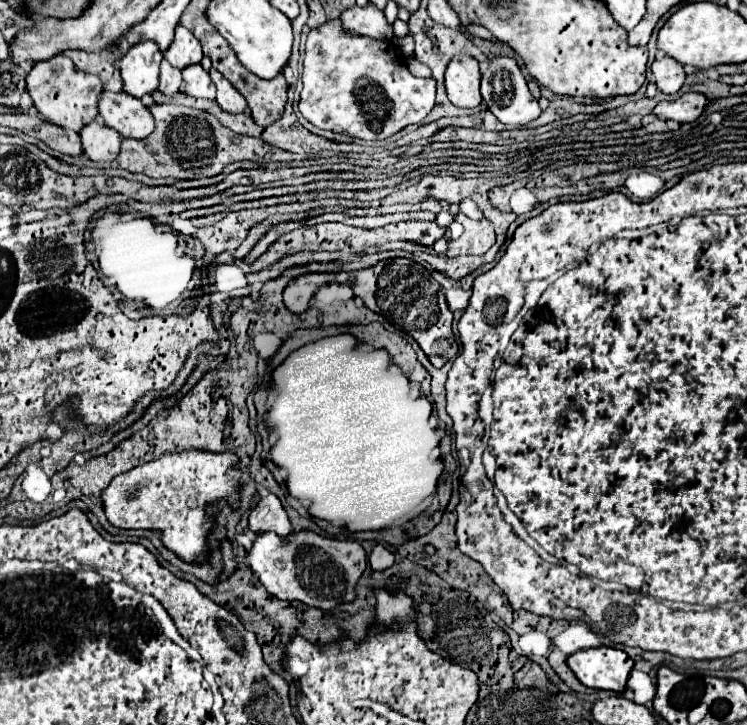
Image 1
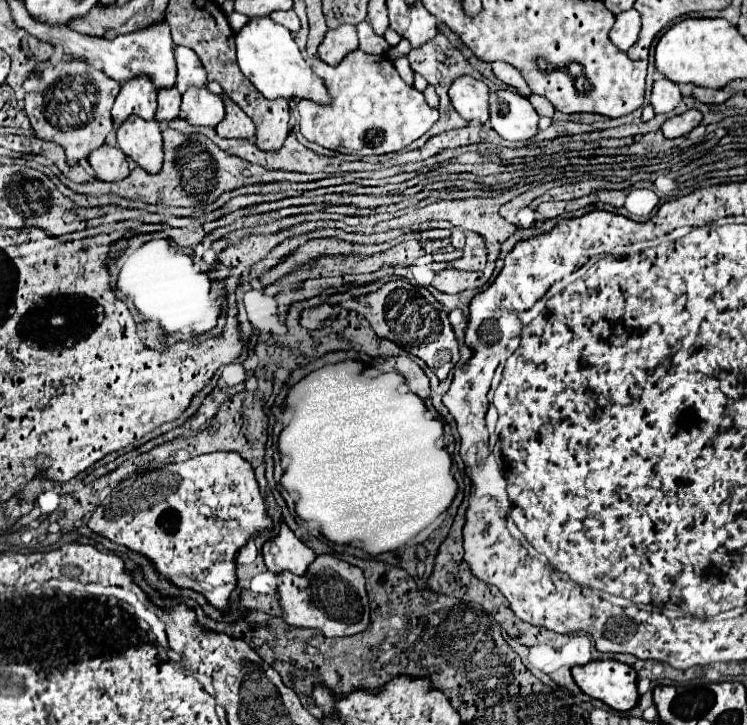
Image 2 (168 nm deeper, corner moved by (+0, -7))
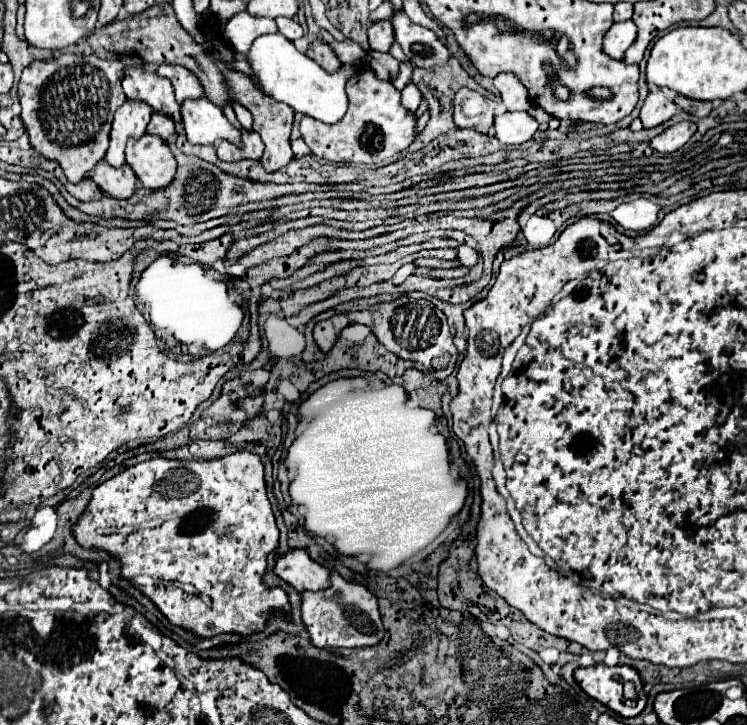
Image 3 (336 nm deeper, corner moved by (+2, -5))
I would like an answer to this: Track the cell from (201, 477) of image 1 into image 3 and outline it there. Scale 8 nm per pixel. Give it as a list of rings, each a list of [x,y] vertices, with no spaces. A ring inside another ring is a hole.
[[[240,451],[240,453],[234,453],[234,455],[228,455],[224,459],[212,459],[212,461],[172,461],[172,459],[164,459],[164,457],[156,457],[156,459],[150,459],[150,461],[144,461],[144,463],[138,463],[134,467],[128,467],[124,469],[122,473],[114,475],[112,479],[104,481],[102,485],[98,485],[94,491],[92,491],[92,499],[90,503],[86,505],[84,513],[80,515],[80,519],[72,525],[72,535],[74,539],[80,543],[80,547],[84,549],[102,549],[106,551],[108,555],[112,557],[118,557],[120,559],[120,567],[122,567],[122,573],[120,577],[126,579],[126,581],[132,581],[136,577],[150,577],[150,579],[158,579],[158,581],[168,581],[168,583],[190,583],[198,589],[198,597],[188,597],[188,607],[176,607],[172,605],[168,611],[162,611],[166,615],[166,619],[176,625],[176,627],[182,627],[186,631],[190,631],[194,637],[202,637],[202,639],[210,639],[214,635],[220,635],[220,633],[236,633],[236,635],[252,635],[252,633],[260,633],[264,631],[268,619],[278,613],[278,611],[284,611],[288,615],[288,621],[290,621],[290,601],[288,601],[288,595],[282,587],[278,585],[266,585],[264,583],[264,573],[268,571],[268,555],[272,551],[278,549],[278,537],[280,537],[280,531],[276,527],[276,521],[274,521],[274,513],[272,513],[272,507],[270,507],[270,501],[268,501],[268,495],[266,495],[266,481],[264,481],[264,463],[258,455],[254,453],[248,453],[248,451]],[[202,595],[210,597],[210,601],[204,601]]]

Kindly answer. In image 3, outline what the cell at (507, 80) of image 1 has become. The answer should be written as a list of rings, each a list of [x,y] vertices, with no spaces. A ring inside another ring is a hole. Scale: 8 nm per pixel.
[[[500,113],[494,121],[494,135],[504,145],[522,145],[538,131],[538,123],[530,113]]]

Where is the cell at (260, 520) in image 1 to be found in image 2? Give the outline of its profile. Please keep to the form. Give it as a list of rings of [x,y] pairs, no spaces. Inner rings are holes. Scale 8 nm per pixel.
[[[280,521],[276,535],[264,543],[262,557],[272,573],[290,571],[294,575],[304,575],[306,567],[316,559],[316,553],[308,549],[284,521]]]

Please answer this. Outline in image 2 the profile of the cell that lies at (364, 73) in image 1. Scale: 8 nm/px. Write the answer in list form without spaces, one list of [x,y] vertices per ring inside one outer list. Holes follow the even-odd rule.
[[[352,51],[336,67],[330,67],[316,57],[312,61],[312,71],[326,83],[330,107],[300,99],[300,133],[322,147],[354,153],[358,157],[394,153],[422,137],[438,121],[438,109],[430,107],[424,101],[424,95],[400,77],[388,55]]]

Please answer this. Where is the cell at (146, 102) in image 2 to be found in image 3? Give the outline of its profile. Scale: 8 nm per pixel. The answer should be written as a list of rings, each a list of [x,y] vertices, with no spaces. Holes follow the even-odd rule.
[[[126,101],[116,111],[112,131],[110,131],[110,147],[104,157],[108,165],[122,167],[126,163],[124,147],[126,147],[128,139],[136,139],[146,133],[150,115],[152,115],[152,109],[138,101]]]

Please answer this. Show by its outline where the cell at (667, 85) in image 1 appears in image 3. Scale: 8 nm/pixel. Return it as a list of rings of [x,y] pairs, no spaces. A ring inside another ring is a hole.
[[[650,91],[640,109],[640,121],[642,121],[644,129],[652,129],[652,127],[658,127],[660,123],[668,121],[670,117],[674,117],[676,111],[678,111],[678,107],[672,101],[668,101],[662,91]]]

